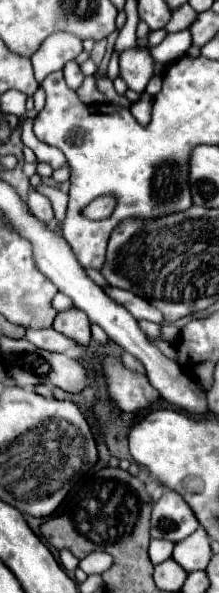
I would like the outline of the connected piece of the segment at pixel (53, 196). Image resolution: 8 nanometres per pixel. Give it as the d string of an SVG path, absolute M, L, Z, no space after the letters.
M41 184L36 188L36 191L41 194L45 194L51 201L54 214L56 214L56 220L58 220L58 228L56 232L60 234L62 232L62 222L64 222L64 216L66 216L66 210L68 205L68 194L58 188L50 187L45 184Z

